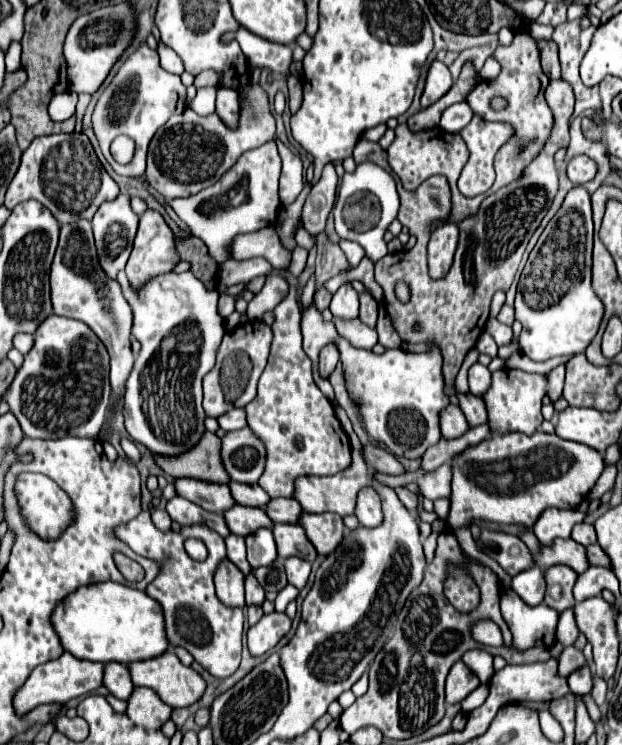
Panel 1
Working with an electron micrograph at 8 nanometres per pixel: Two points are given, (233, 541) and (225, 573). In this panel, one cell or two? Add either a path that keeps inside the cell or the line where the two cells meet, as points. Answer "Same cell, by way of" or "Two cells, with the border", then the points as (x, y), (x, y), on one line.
Two cells, with the border (226, 557), (227, 559), (231, 560), (231, 563), (234, 563), (236, 566), (238, 566), (239, 571), (242, 571), (243, 575), (245, 575)

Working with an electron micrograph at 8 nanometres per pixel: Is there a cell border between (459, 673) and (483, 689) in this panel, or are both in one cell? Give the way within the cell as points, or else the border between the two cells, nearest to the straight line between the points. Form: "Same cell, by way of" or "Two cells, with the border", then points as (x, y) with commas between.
Two cells, with the border (461, 703), (476, 688), (478, 688), (479, 683)

